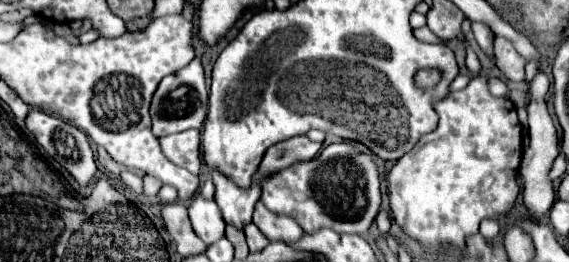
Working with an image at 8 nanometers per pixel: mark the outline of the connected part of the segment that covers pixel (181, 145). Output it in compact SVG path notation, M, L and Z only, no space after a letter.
M198 129L160 137L160 145L162 145L164 155L172 163L176 163L192 173L200 171L202 161L200 161L200 131Z

